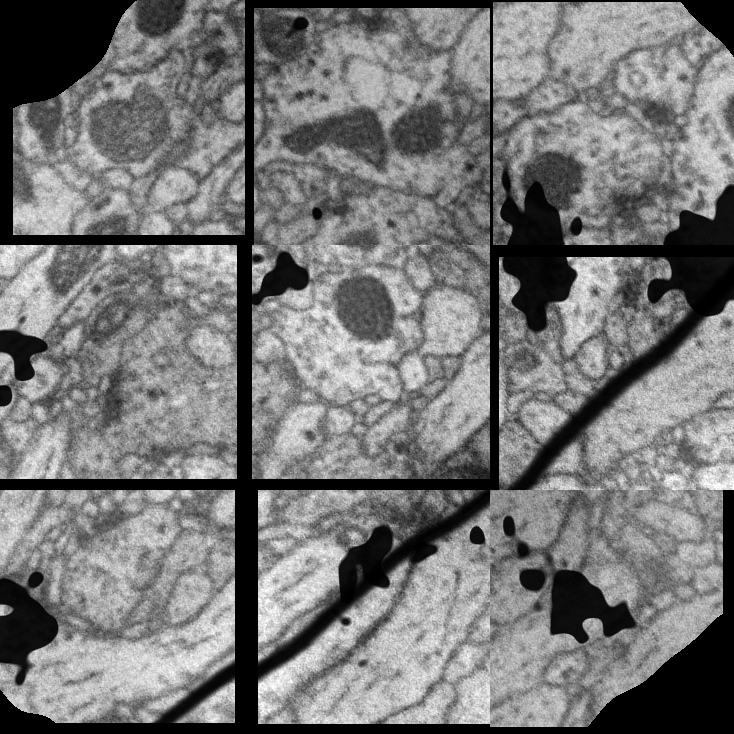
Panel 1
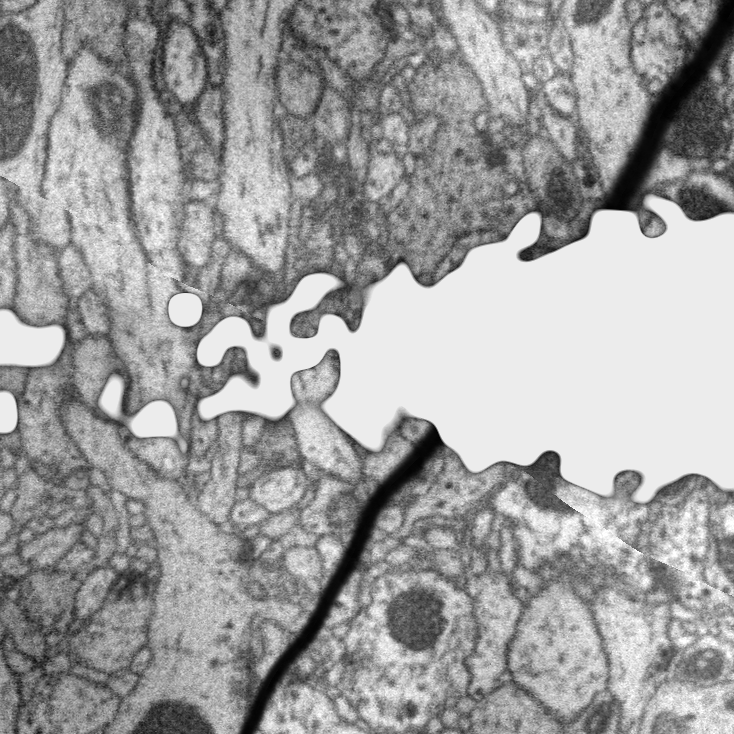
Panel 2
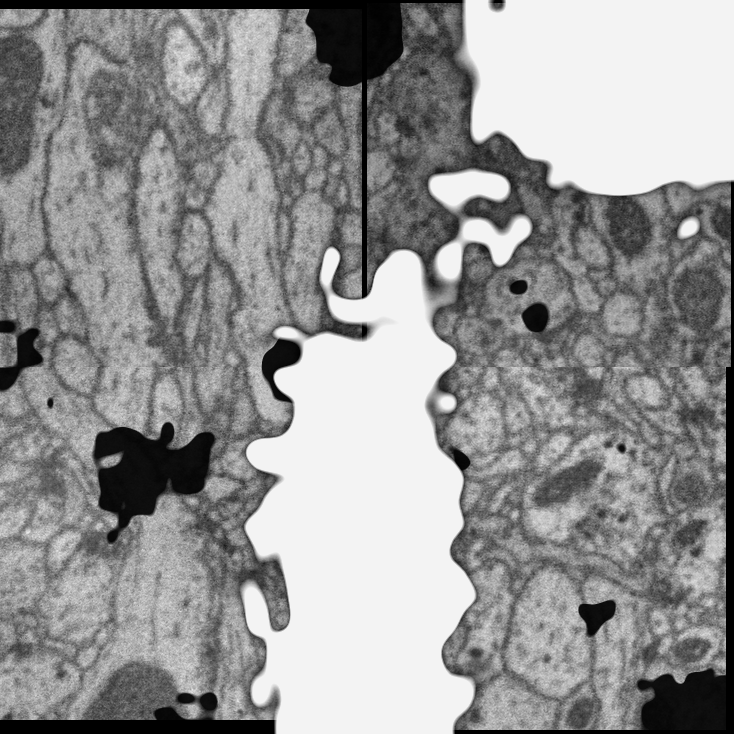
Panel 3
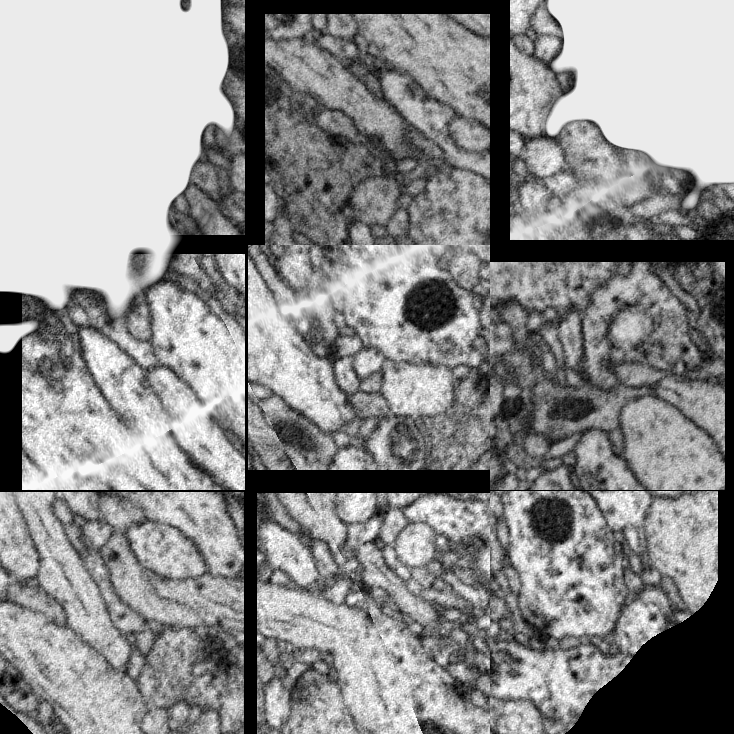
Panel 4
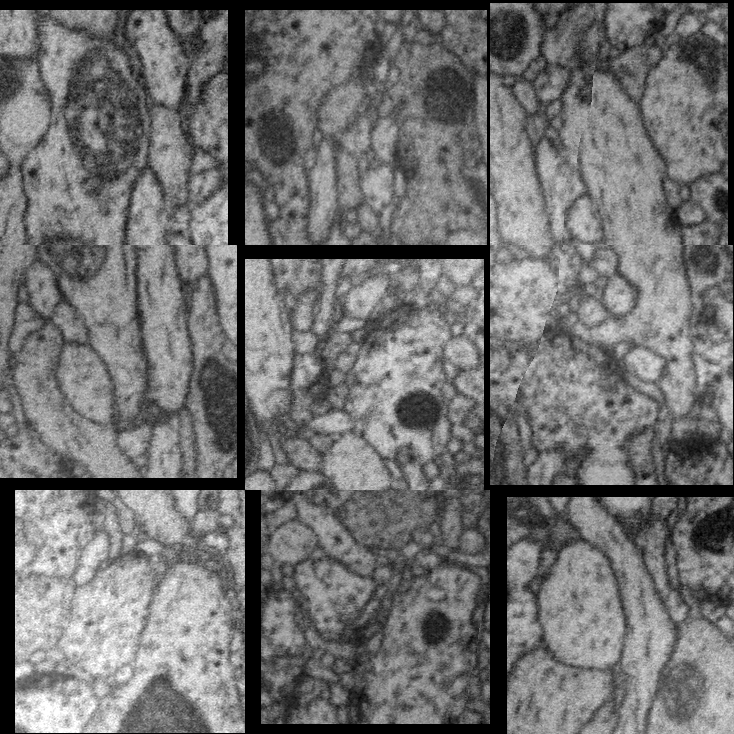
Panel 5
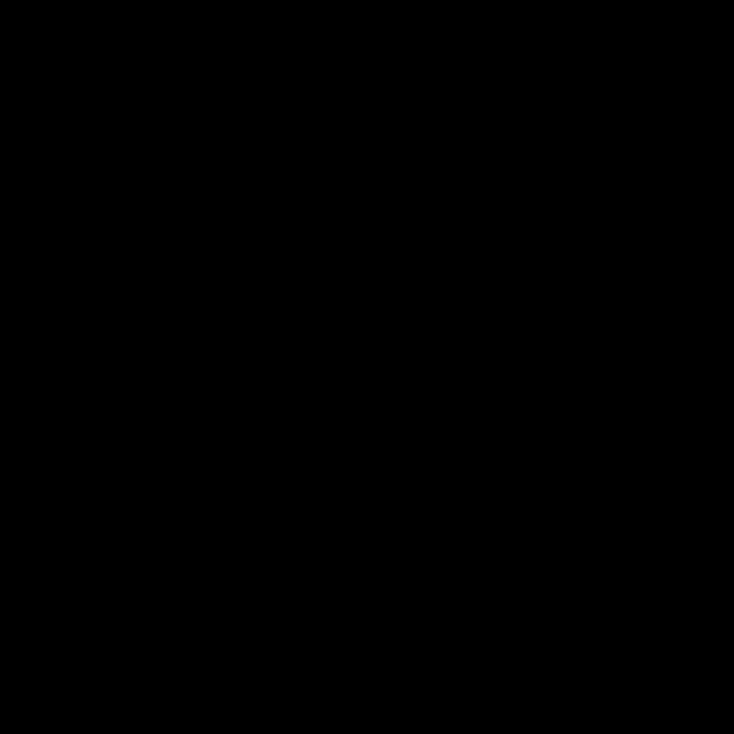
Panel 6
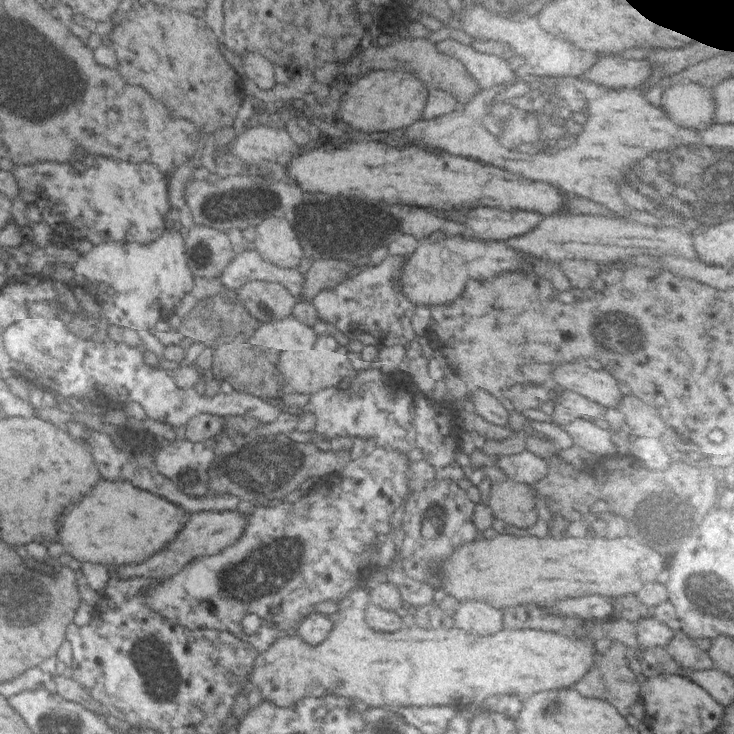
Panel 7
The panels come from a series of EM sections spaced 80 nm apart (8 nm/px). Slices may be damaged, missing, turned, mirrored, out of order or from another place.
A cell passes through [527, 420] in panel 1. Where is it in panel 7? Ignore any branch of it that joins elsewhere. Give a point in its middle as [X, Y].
[274, 241]

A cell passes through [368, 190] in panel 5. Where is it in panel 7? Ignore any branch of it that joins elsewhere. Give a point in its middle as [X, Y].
[584, 435]

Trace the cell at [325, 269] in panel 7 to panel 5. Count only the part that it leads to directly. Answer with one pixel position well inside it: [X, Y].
[301, 453]

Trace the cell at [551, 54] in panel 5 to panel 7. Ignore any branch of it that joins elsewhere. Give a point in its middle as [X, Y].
[680, 646]

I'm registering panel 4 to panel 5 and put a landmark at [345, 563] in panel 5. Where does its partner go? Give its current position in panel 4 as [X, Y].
[469, 524]

